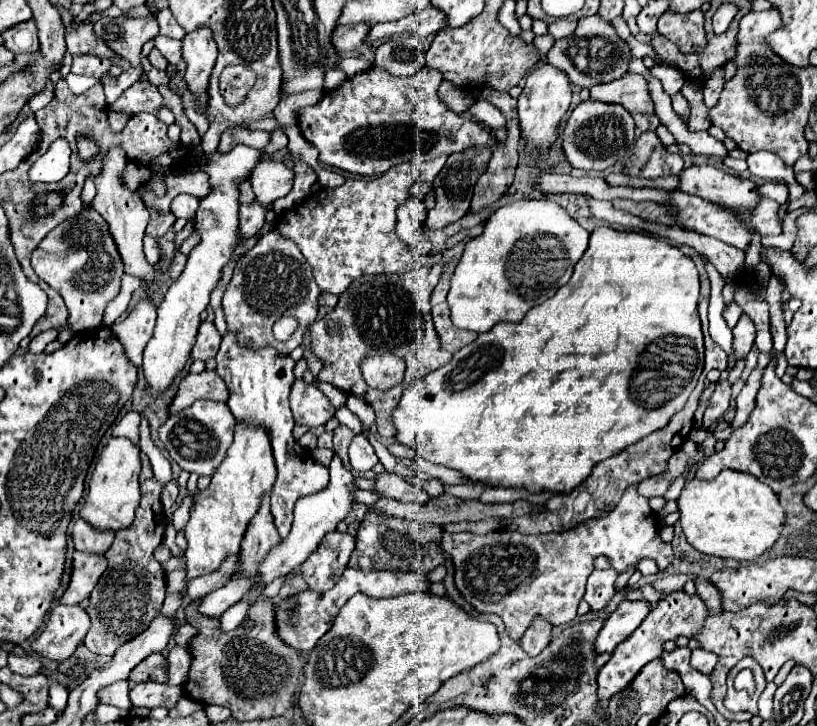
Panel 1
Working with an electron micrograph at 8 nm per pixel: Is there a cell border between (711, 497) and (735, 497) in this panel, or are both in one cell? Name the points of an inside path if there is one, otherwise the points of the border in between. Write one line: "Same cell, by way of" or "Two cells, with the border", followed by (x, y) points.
Same cell, by way of (721, 508)

